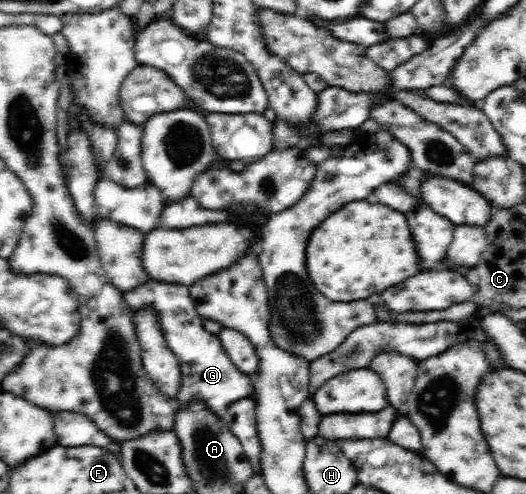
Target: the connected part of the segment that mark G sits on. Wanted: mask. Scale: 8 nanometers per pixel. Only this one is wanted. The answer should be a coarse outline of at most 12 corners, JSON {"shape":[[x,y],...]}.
{"shape":[[149,279],[123,292],[157,315],[183,372],[181,408],[220,414],[251,376],[206,331],[188,286]]}

